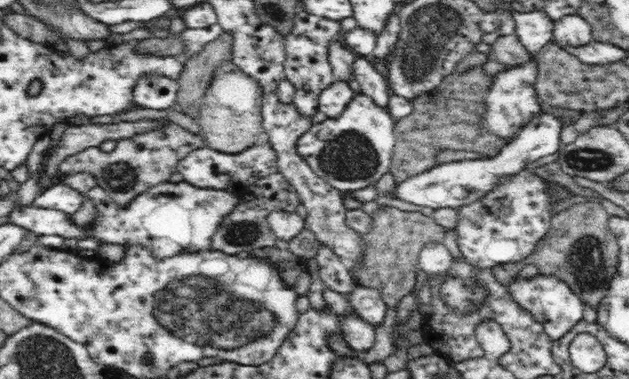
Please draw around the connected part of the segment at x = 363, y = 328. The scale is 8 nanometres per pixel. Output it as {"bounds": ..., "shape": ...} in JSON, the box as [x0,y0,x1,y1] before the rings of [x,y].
{"bounds":[339,310,375,352],"shape":[[[355,310],[339,314],[342,321],[342,338],[354,352],[367,352],[375,342],[375,326],[365,322]]]}

